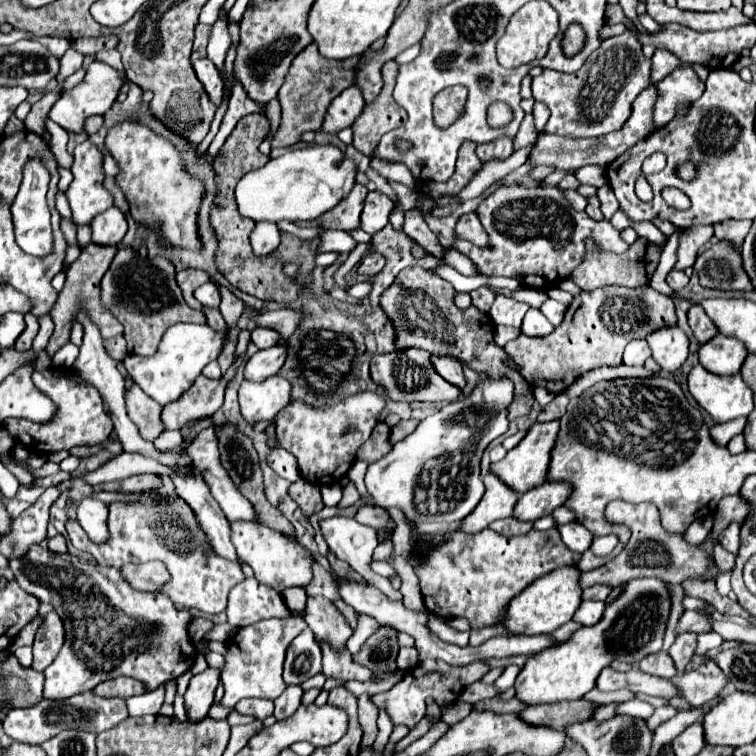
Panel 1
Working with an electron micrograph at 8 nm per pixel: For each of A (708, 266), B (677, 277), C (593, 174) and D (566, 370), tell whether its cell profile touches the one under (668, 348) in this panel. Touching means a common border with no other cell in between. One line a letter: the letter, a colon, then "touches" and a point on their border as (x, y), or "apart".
A: apart
B: apart
C: apart
D: touches (660, 328)

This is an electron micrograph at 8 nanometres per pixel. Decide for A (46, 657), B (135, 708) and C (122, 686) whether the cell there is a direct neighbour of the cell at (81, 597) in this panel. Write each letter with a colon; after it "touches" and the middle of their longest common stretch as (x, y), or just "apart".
A: touches (64, 637)
B: touches (154, 689)
C: touches (119, 676)

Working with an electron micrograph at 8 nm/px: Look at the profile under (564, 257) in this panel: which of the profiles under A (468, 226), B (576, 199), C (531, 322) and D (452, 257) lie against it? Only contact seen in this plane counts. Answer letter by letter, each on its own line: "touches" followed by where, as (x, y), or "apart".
A: touches (483, 231)
B: touches (571, 205)
C: apart
D: touches (465, 256)

